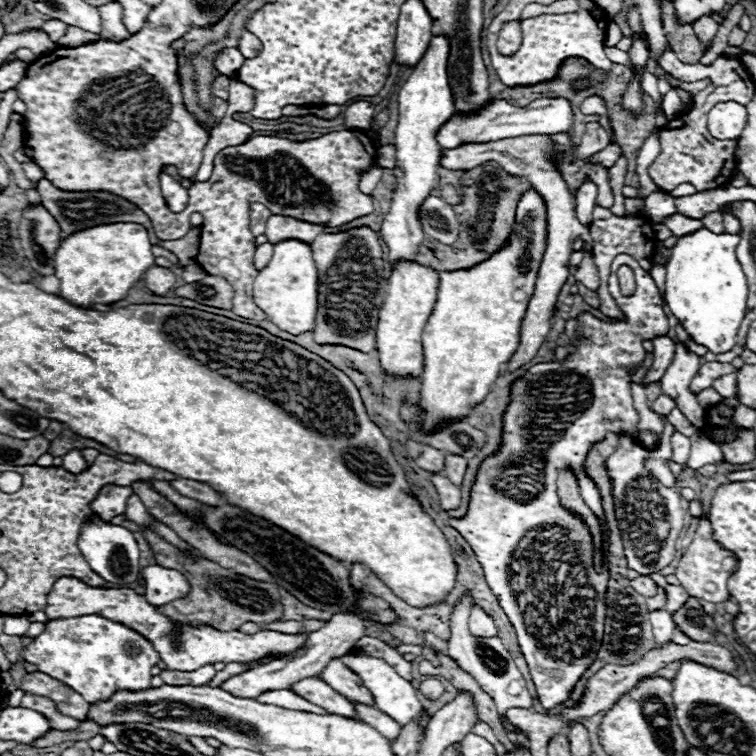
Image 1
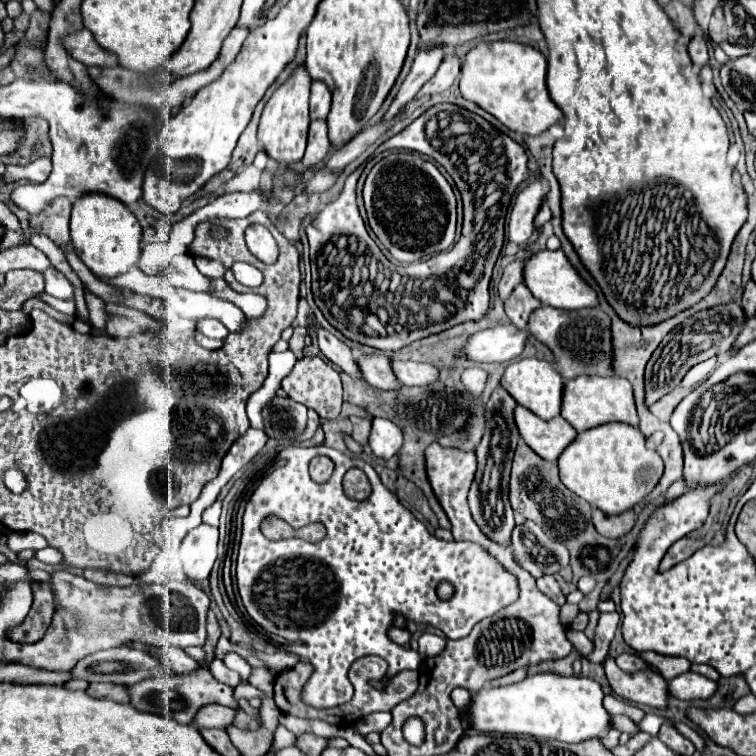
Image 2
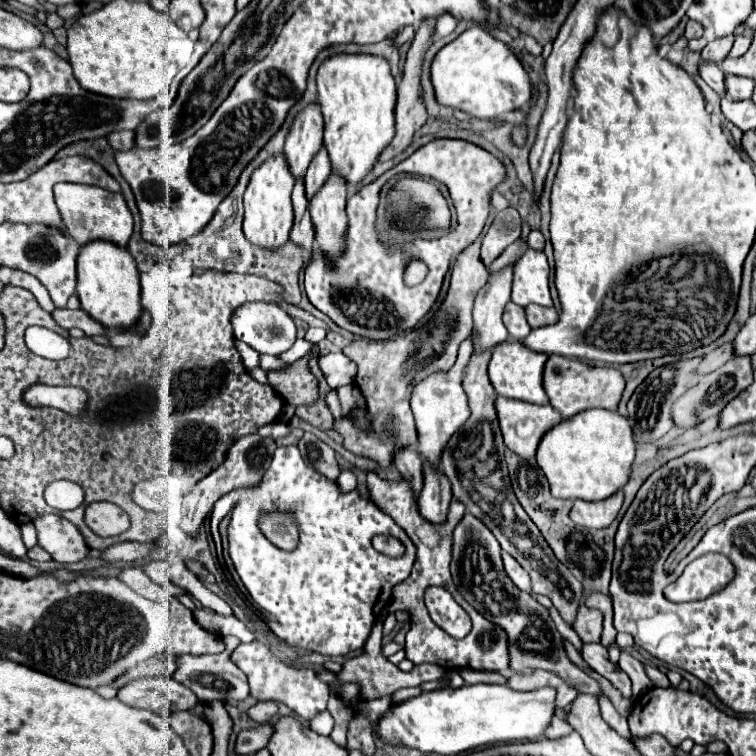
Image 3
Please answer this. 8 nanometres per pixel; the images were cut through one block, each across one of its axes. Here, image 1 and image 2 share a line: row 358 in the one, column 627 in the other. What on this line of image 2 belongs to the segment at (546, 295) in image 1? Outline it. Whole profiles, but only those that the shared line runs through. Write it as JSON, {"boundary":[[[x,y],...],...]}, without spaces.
{"boundary":[[[594,508],[592,510],[592,524],[606,538],[620,538],[622,534],[632,530],[632,526],[634,526],[634,512],[626,510],[622,514],[608,516],[602,510]]]}

